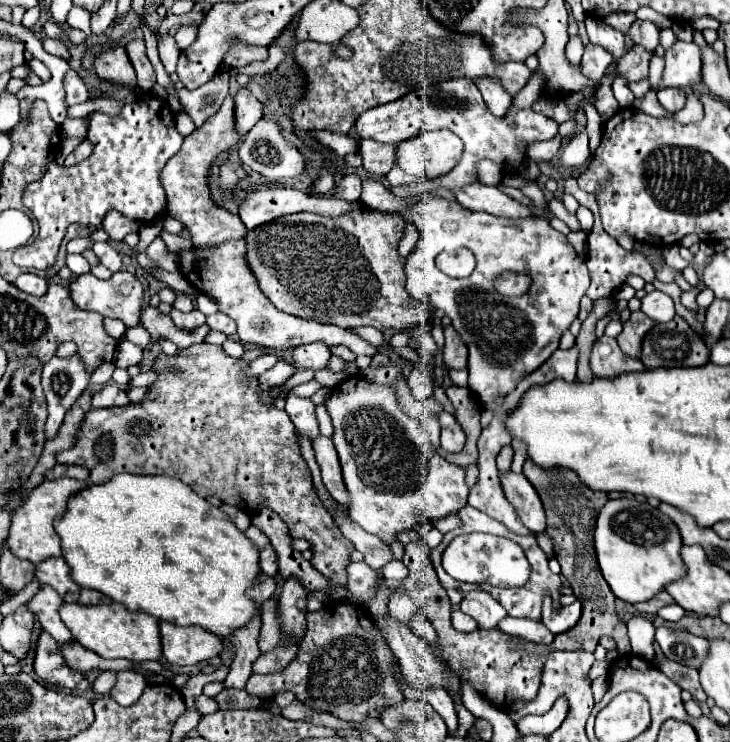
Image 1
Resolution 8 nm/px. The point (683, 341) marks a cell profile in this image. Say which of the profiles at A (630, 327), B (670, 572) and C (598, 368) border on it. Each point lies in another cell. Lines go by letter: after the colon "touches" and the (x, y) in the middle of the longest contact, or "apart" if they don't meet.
A: touches (643, 338)
B: apart
C: touches (642, 362)

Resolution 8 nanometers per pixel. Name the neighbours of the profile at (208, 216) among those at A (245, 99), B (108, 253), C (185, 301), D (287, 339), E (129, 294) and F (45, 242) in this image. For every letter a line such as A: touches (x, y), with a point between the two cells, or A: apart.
A: touches (235, 119)
B: apart
C: apart
D: touches (220, 243)
E: apart
F: touches (159, 180)

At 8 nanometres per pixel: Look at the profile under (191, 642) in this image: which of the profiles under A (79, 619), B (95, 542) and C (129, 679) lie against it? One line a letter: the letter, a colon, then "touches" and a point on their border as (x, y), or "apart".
A: touches (160, 641)
B: touches (195, 625)
C: apart

